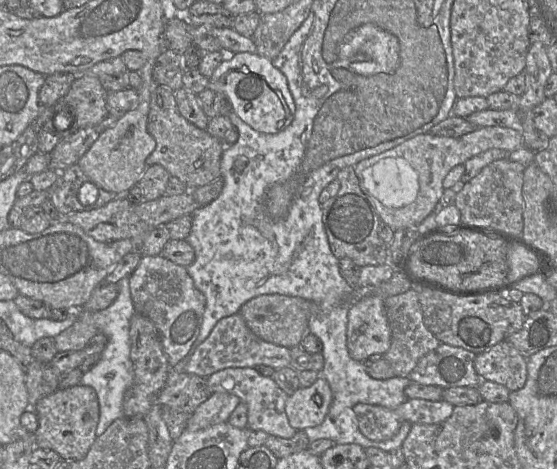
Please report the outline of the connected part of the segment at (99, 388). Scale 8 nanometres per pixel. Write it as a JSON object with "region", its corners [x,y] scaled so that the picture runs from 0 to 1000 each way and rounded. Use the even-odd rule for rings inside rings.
{"region":[[[232,591],[212,603],[212,629],[189,661],[165,670],[176,706],[190,714],[194,729],[178,761],[174,778],[149,800],[142,821],[165,825],[176,844],[180,889],[172,915],[174,932],[185,925],[206,896],[221,889],[221,855],[226,834],[241,814],[241,783],[233,765],[233,684],[242,657],[233,625]]]}

